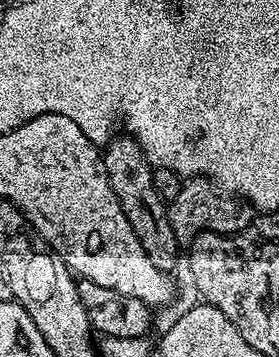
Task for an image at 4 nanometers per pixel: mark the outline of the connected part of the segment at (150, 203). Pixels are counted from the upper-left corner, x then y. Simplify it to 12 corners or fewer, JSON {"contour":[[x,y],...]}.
{"contour":[[132,136],[103,152],[109,185],[155,270],[179,245],[154,168]]}

